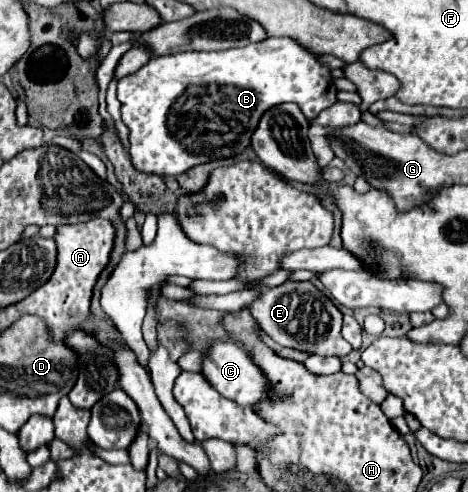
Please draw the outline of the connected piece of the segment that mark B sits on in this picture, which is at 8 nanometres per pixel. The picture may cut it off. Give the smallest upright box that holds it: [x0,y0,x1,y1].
[117,37,339,177]

